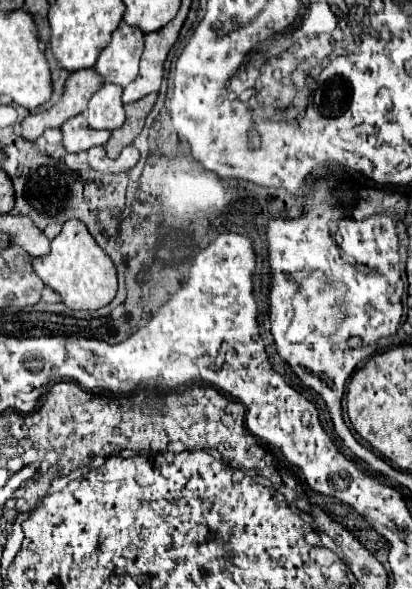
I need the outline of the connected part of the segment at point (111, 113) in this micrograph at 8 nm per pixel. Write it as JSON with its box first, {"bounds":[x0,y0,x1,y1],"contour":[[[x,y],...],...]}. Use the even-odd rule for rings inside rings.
{"bounds":[86,84,124,130],"contour":[[[104,84],[88,102],[86,118],[88,126],[94,130],[116,130],[124,124],[124,108],[122,108],[122,88]]]}

